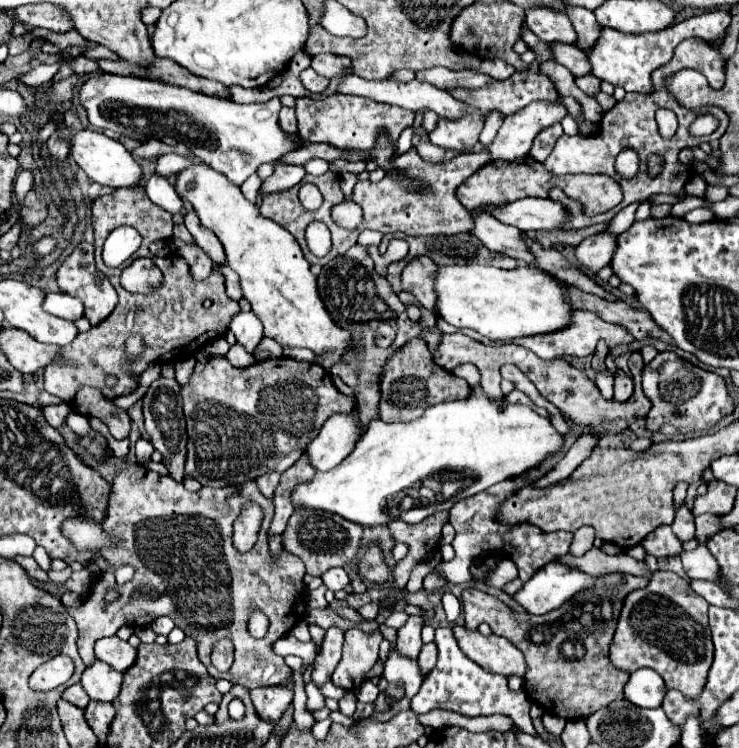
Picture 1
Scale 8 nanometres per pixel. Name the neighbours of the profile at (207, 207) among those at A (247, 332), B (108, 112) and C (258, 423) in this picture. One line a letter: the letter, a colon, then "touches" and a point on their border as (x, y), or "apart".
A: touches (260, 320)
B: touches (221, 173)
C: touches (323, 367)

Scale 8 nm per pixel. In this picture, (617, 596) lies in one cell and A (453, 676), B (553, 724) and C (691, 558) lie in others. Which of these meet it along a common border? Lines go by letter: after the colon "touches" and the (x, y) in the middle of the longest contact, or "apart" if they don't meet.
A: touches (527, 695)
B: touches (556, 715)
C: apart

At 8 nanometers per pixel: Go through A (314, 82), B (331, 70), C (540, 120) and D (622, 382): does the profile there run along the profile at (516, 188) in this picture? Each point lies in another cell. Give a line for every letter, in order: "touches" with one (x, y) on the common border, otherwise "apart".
A: apart
B: apart
C: touches (511, 160)
D: apart

